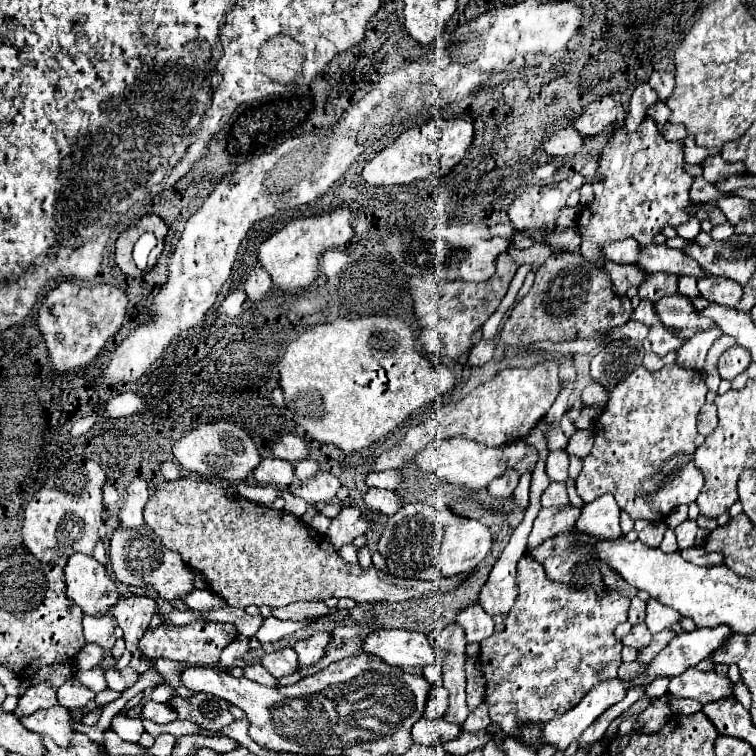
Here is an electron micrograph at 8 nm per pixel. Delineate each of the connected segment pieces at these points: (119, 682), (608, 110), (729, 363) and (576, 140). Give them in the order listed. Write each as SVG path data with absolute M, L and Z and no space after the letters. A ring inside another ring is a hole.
M108 668L108 670L104 670L104 678L106 678L110 690L116 690L116 692L124 692L124 690L126 690L124 678L122 678L122 674L120 674L116 668Z
M600 96L600 100L596 98L594 102L590 102L586 110L578 118L574 118L574 128L582 136L596 136L602 130L614 126L620 112L622 104L618 100L614 100L612 96Z
M734 346L720 356L718 370L724 380L734 380L748 368L748 364L750 364L750 352L746 352L746 348L742 346Z
M562 128L562 130L556 130L544 144L544 152L548 156L574 156L580 148L582 148L584 140L582 136L572 128Z

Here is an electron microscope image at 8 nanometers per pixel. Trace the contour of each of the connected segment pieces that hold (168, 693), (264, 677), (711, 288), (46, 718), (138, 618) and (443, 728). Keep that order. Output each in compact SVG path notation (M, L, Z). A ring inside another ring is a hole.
M164 683L152 691L152 700L159 703L166 703L173 695L190 697L193 693L194 692L188 690L185 686L172 688L169 684Z
M250 664L250 666L246 666L244 668L244 676L254 680L254 682L258 682L258 684L264 684L264 686L278 686L276 678L270 676L262 664Z
M702 276L698 278L698 290L708 302L716 302L722 306L734 308L742 298L742 286L724 276Z
M52 706L46 710L38 710L28 718L22 716L22 724L40 736L50 736L58 746L68 746L74 730L70 728L70 712L64 706Z
M146 596L124 598L110 608L110 614L114 616L116 624L124 630L126 650L134 652L140 642L134 638L142 638L142 634L146 632L152 620L152 598L146 598Z
M420 718L414 726L412 726L412 738L418 744L424 746L434 746L436 742L448 742L458 738L460 728L454 728L454 724L446 724L446 720L428 720L428 718Z

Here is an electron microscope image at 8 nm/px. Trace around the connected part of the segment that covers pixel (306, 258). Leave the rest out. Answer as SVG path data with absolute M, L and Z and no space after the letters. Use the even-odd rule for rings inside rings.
M348 206L334 208L332 212L324 212L318 216L306 216L306 220L290 220L282 226L274 236L268 236L260 244L260 262L272 276L274 286L282 290L298 290L306 288L318 276L318 258L328 248L342 248L354 236L352 228L352 212Z

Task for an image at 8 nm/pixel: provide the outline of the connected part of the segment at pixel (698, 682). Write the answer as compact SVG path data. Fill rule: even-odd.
M688 668L684 674L670 678L668 694L676 698L694 698L702 704L708 704L720 700L722 696L732 696L732 682L728 676L716 672Z

